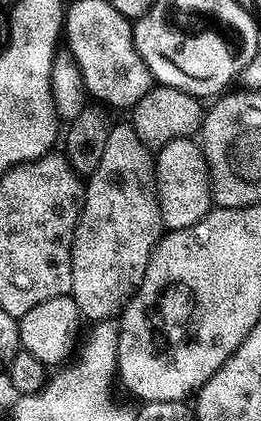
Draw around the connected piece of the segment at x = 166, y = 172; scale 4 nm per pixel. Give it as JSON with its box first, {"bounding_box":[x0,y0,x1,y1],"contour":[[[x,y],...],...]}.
{"bounding_box":[155,137,214,231],"contour":[[[192,137],[176,138],[155,154],[157,167],[157,199],[161,209],[161,225],[166,231],[187,228],[214,209],[213,185],[209,179],[209,165],[200,141]]]}

